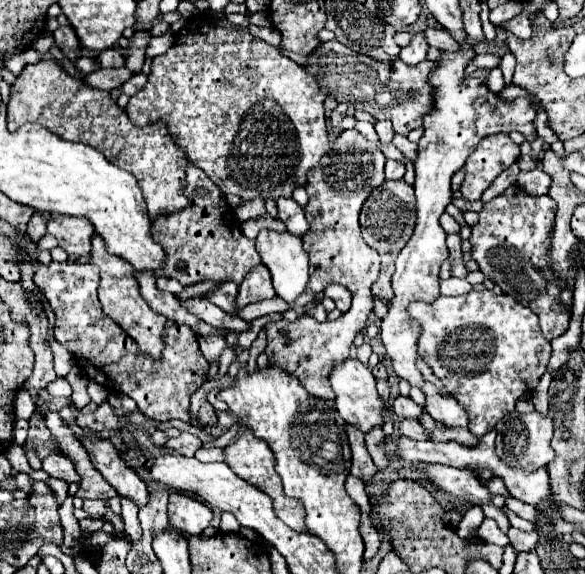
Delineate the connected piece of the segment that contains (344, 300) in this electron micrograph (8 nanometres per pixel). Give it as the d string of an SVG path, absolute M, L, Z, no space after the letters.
M331 284L331 286L327 286L325 294L335 300L337 310L341 310L343 314L351 308L351 294L349 294L347 288L343 288L343 286L339 286L339 284Z

